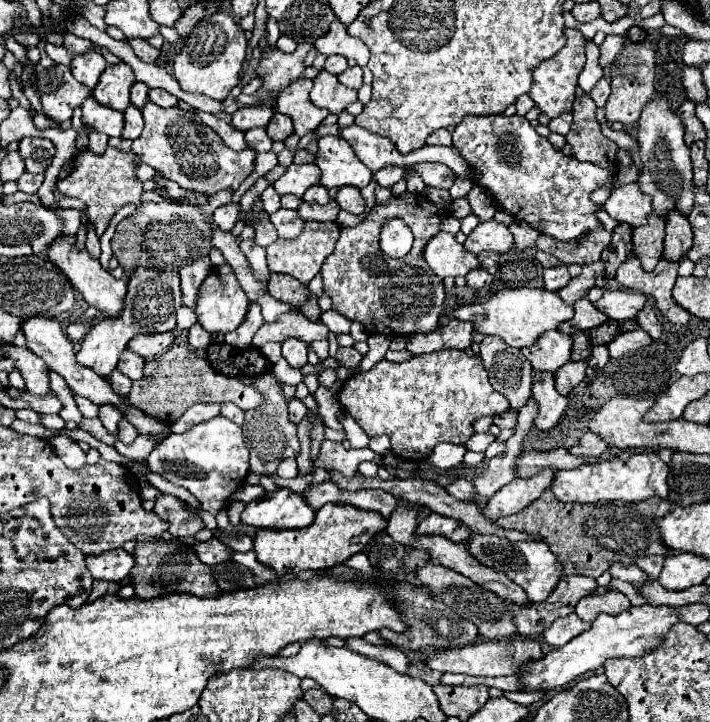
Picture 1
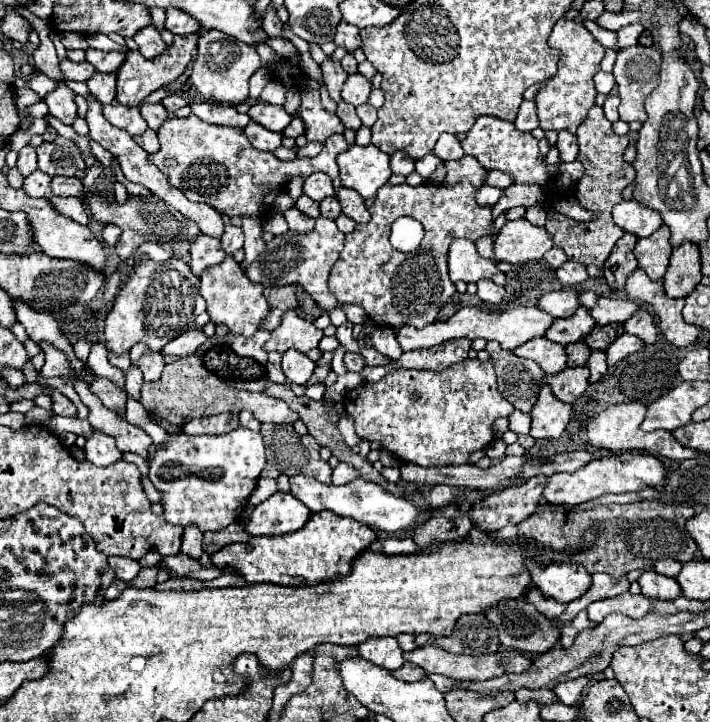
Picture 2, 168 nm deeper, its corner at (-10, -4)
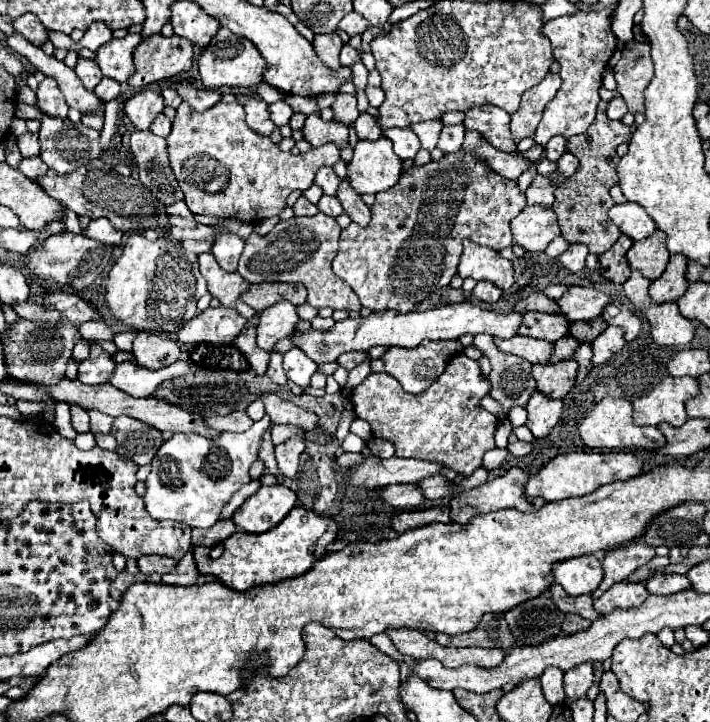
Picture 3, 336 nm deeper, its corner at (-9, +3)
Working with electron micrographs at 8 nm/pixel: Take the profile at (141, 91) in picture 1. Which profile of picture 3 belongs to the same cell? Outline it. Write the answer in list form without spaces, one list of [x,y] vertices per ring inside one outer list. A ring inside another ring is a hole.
[[[161,114],[161,116],[157,116],[157,120],[151,124],[151,128],[149,128],[153,134],[157,134],[157,136],[169,136],[169,132],[171,132],[171,120],[165,116],[165,114]]]

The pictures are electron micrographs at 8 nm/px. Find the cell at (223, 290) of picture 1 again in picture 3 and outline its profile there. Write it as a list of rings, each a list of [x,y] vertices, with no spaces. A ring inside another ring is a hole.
[[[199,254],[199,270],[207,280],[211,296],[217,298],[223,306],[235,308],[235,302],[241,296],[241,292],[249,288],[249,282],[241,278],[237,272],[221,272],[221,266],[217,264],[217,260],[213,260],[213,254]]]

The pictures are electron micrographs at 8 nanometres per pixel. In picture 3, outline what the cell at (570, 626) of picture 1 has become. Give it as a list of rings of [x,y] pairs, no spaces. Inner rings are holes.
[[[567,614],[565,616],[565,622],[563,622],[563,632],[565,634],[575,634],[579,630],[587,630],[591,626],[589,620],[581,618],[579,614]]]

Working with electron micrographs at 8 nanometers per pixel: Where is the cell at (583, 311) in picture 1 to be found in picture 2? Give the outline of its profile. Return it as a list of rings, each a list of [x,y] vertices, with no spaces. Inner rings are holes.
[[[580,307],[572,317],[568,319],[556,319],[554,327],[550,327],[550,331],[546,331],[546,337],[568,345],[568,343],[576,343],[578,339],[584,339],[592,329],[594,329],[596,321],[590,315],[590,309]]]

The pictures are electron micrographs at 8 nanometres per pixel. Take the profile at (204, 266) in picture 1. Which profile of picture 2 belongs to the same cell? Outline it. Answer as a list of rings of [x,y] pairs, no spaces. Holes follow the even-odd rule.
[[[202,235],[202,239],[196,239],[190,247],[190,269],[196,277],[202,275],[206,267],[218,265],[226,253],[220,247],[220,241],[208,235]]]

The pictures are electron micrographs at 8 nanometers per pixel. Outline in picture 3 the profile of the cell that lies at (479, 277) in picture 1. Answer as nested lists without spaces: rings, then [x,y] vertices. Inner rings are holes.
[[[477,282],[477,286],[473,288],[473,296],[481,302],[497,302],[501,298],[501,290],[497,290],[497,286],[489,282]]]

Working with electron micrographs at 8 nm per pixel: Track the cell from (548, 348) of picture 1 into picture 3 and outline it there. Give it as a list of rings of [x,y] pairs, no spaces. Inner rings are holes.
[[[513,336],[513,338],[509,338],[509,340],[493,338],[493,342],[495,342],[495,346],[497,346],[501,352],[521,356],[521,358],[525,358],[525,360],[531,362],[531,364],[545,364],[547,358],[549,358],[551,352],[553,352],[553,344],[549,344],[549,342],[545,342],[545,340],[537,340],[537,338]]]

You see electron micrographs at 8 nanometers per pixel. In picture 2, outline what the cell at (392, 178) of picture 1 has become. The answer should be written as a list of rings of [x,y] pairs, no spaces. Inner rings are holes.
[[[394,155],[390,159],[390,167],[392,167],[392,173],[394,175],[410,175],[414,171],[414,159],[406,157],[406,155]]]

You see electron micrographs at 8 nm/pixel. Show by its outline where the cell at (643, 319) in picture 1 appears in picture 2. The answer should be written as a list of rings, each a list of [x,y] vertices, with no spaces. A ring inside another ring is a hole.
[[[646,309],[636,311],[628,321],[624,321],[624,331],[630,335],[638,335],[644,343],[654,343],[658,337],[654,317]]]

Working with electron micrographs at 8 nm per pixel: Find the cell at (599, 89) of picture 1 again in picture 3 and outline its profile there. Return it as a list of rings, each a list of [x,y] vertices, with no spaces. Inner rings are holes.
[[[615,96],[615,98],[611,100],[609,108],[607,108],[607,116],[609,116],[611,120],[621,120],[625,114],[627,114],[627,104],[625,104],[625,100],[621,100],[621,96]]]

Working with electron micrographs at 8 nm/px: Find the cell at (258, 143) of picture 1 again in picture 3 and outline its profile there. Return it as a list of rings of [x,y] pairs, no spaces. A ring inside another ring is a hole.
[[[251,98],[245,102],[245,114],[247,114],[247,124],[249,128],[253,128],[255,132],[261,132],[261,134],[271,134],[275,124],[271,122],[269,118],[269,112],[267,112],[267,104],[261,100],[261,98]]]

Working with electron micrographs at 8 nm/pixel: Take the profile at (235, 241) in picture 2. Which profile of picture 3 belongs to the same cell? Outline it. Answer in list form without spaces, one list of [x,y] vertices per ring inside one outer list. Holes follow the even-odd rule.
[[[235,234],[219,236],[213,250],[211,250],[217,264],[221,264],[221,268],[225,272],[235,272],[237,270],[237,262],[239,262],[241,252],[243,252],[243,240]]]

